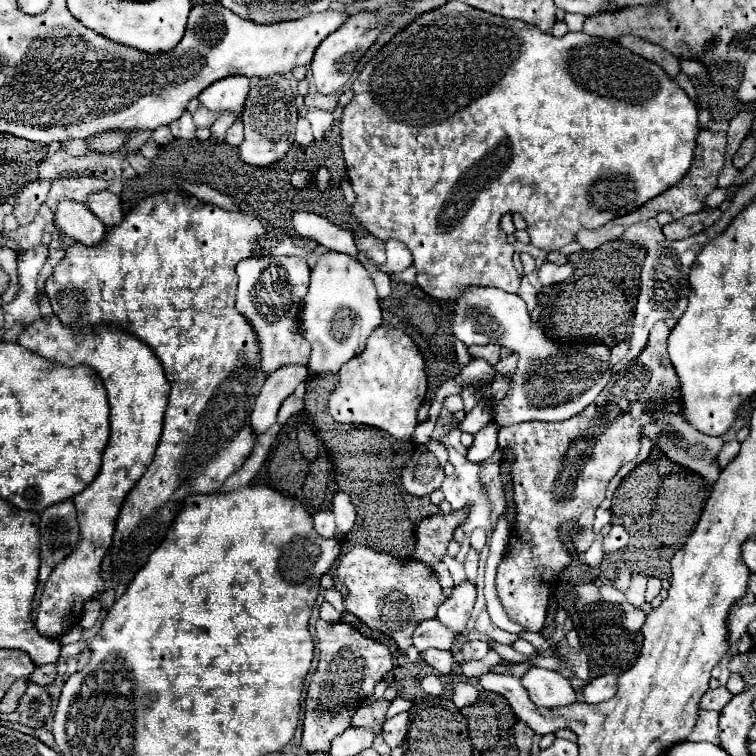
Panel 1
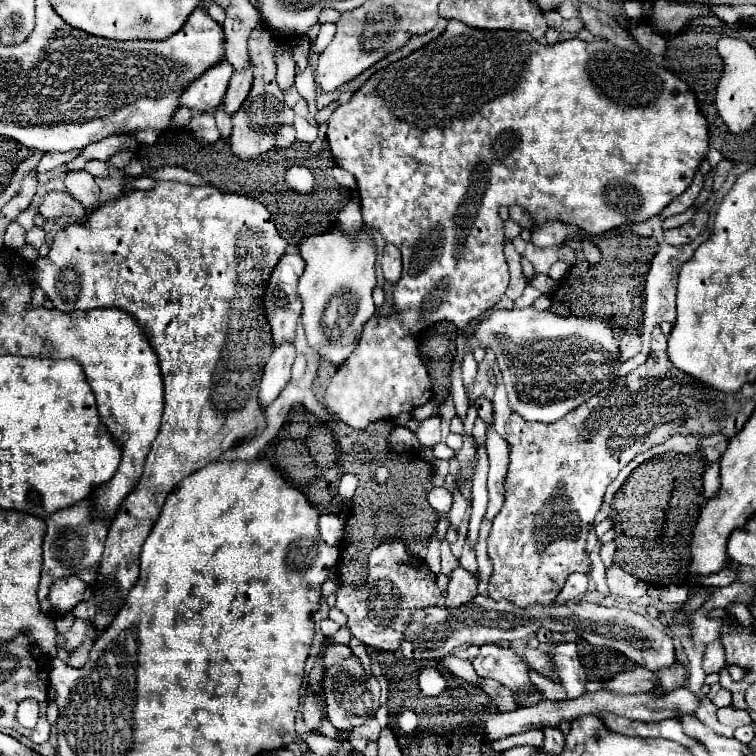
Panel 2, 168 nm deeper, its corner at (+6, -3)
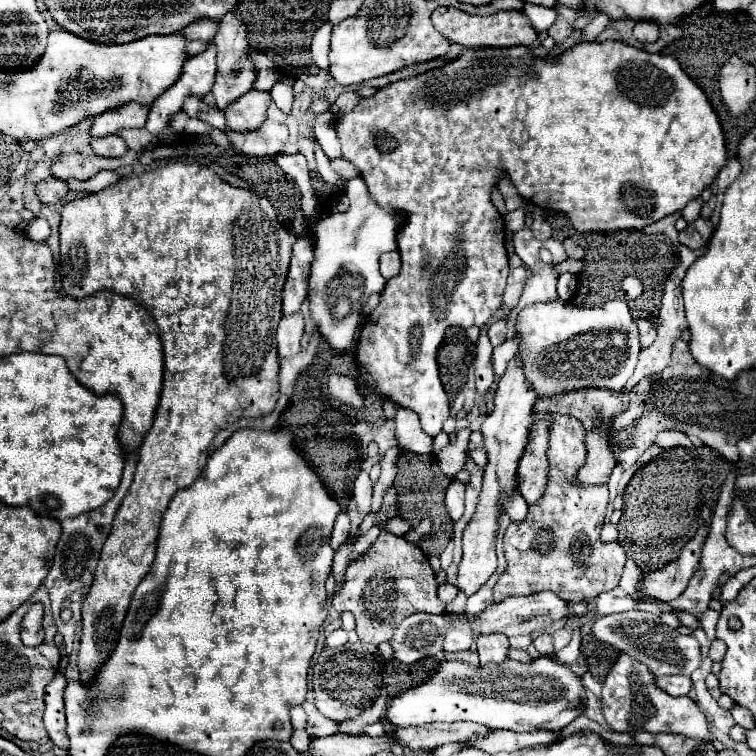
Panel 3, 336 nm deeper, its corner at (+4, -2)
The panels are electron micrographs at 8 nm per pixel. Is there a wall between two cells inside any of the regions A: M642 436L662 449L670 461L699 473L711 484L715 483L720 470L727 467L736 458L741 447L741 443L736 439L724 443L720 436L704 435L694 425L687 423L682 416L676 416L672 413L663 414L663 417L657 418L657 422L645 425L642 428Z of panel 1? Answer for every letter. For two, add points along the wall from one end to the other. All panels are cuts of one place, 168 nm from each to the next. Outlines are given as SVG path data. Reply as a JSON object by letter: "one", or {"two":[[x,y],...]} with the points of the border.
{"A":{"two":[[725,443],[716,456],[716,464],[721,469]]}}

